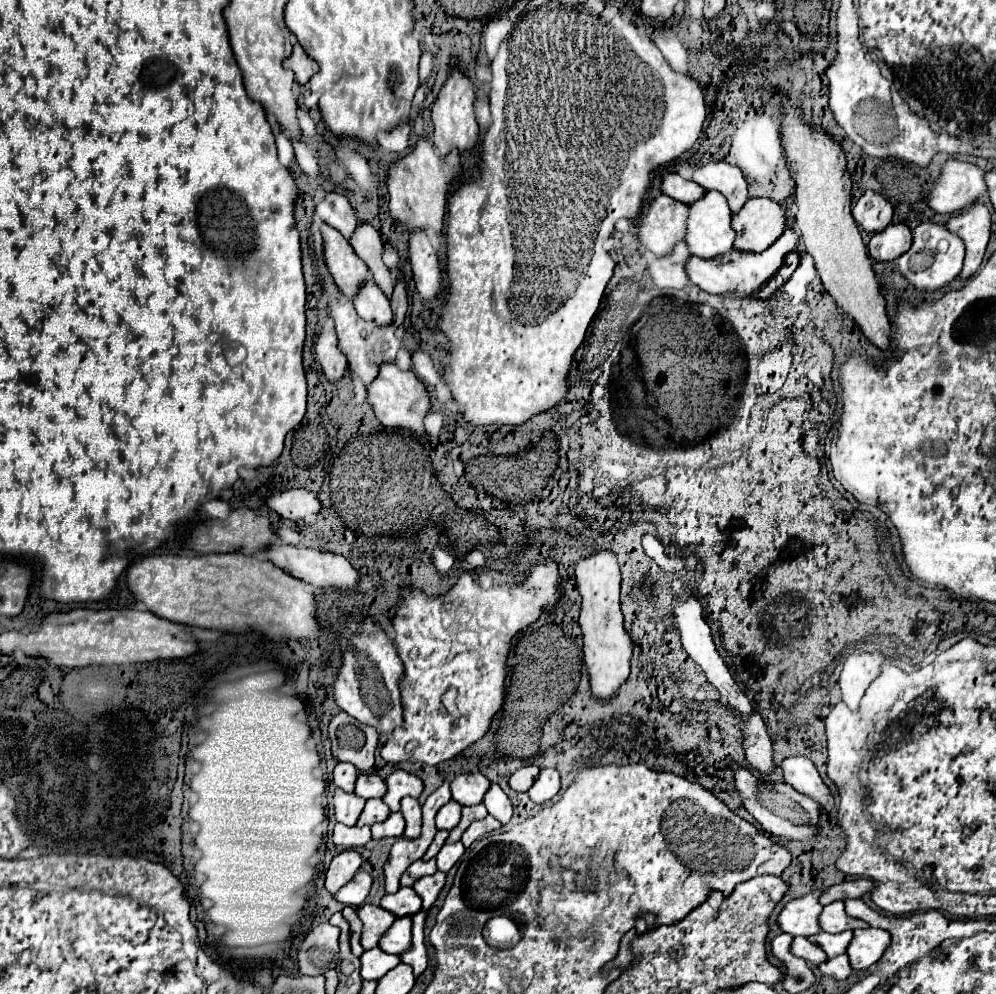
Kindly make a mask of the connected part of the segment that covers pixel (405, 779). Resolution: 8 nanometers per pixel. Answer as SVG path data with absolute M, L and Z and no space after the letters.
M396 770L392 774L386 776L386 794L384 794L384 802L388 804L390 812L398 812L400 810L400 800L404 796L412 796L412 798L418 798L422 794L422 780L418 776L412 776L404 770Z

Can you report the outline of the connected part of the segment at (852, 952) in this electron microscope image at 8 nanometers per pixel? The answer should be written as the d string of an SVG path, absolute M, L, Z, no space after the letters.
M878 928L854 930L854 938L846 948L850 966L854 970L868 970L872 964L880 960L888 944L890 944L890 934L886 930Z

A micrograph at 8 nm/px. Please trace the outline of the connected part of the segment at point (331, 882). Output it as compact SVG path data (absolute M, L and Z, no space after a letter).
M344 850L336 854L326 870L326 888L336 894L344 884L352 880L352 876L360 870L362 858L356 850Z

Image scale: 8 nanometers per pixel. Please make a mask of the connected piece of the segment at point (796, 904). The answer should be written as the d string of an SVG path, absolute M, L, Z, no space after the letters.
M808 892L806 896L790 900L776 918L782 932L792 936L812 936L820 932L818 916L822 912L822 904L818 902L818 896L820 892Z

